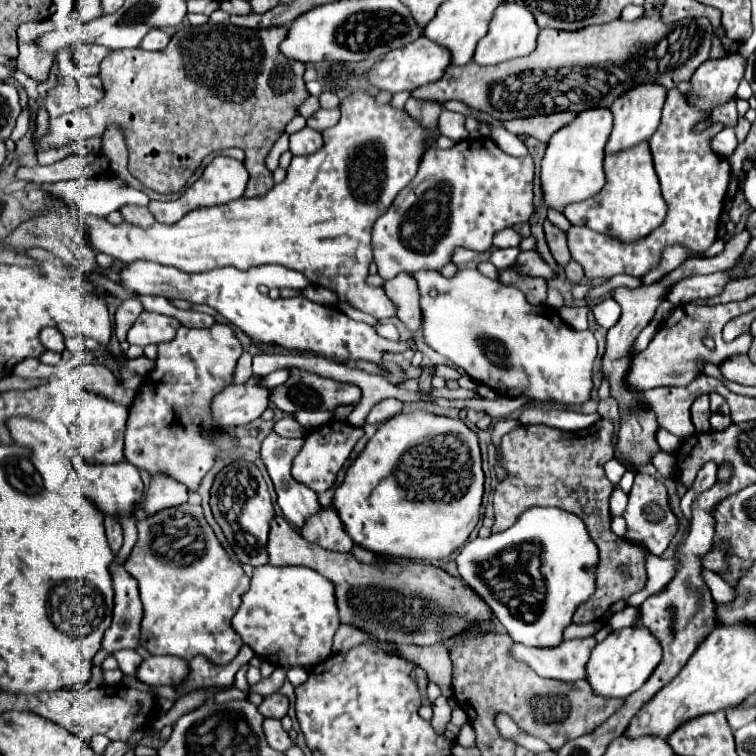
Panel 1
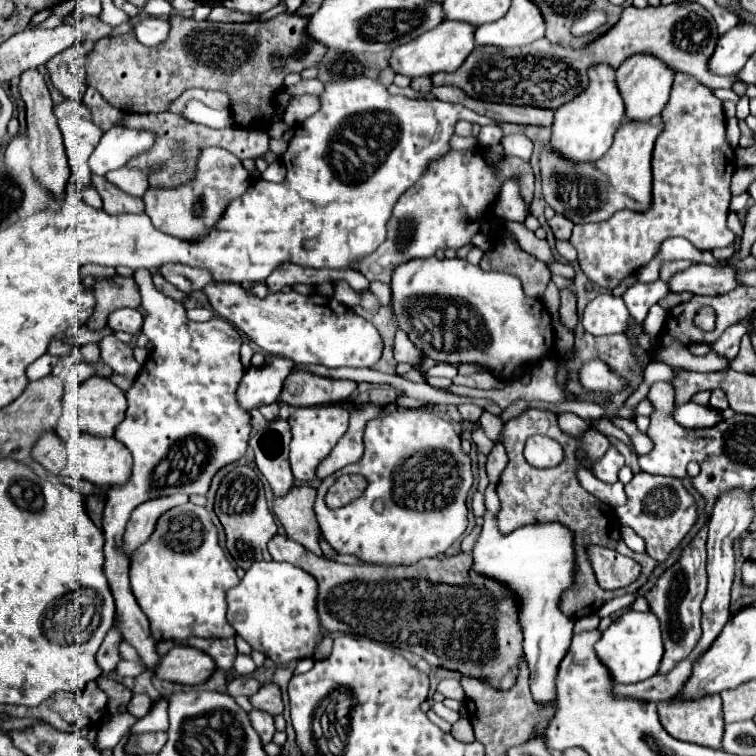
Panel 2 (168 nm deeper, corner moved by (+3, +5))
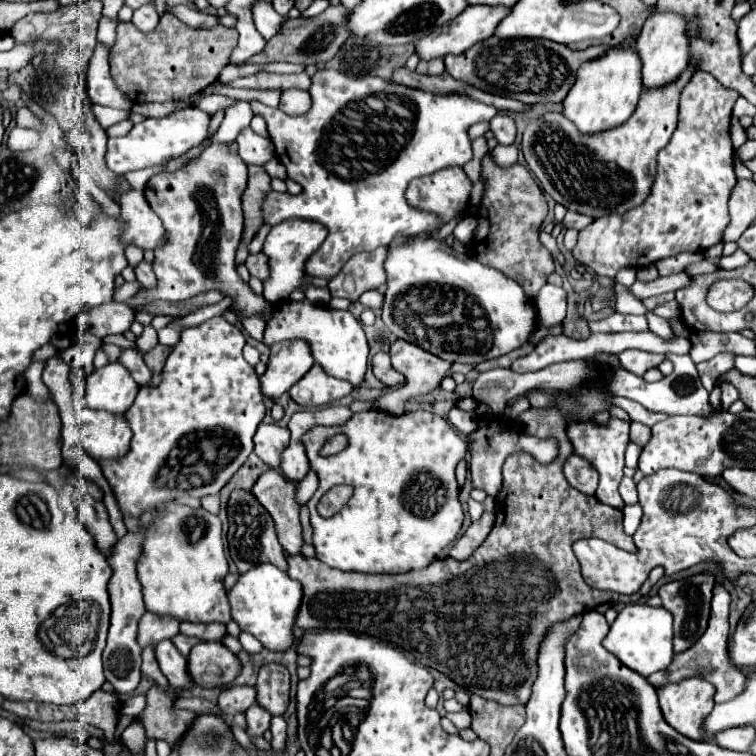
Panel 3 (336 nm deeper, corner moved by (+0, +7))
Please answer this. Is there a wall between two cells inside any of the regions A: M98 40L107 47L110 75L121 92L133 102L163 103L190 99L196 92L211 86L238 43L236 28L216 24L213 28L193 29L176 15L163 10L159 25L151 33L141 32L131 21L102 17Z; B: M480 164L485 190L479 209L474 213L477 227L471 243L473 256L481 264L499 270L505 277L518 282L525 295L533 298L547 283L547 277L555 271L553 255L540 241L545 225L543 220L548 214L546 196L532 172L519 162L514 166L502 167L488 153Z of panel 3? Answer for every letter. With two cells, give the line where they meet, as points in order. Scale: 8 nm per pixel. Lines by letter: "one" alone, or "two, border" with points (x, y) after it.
A: two, border (120, 21), (115, 29), (114, 41), (109, 55), (110, 62)
B: one

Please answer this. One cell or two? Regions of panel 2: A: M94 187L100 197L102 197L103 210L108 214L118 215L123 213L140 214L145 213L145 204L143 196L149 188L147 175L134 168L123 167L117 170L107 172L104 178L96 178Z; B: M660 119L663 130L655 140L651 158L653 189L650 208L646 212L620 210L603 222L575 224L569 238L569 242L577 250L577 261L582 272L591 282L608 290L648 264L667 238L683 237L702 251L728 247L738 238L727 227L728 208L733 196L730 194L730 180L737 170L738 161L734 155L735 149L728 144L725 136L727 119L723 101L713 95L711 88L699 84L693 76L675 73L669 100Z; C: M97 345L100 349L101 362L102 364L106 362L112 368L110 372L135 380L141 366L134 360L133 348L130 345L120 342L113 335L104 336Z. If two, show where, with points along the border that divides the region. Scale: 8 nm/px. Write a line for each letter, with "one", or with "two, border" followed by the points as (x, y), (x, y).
A: two, border (103, 178), (120, 189), (142, 198)
B: one
C: one

